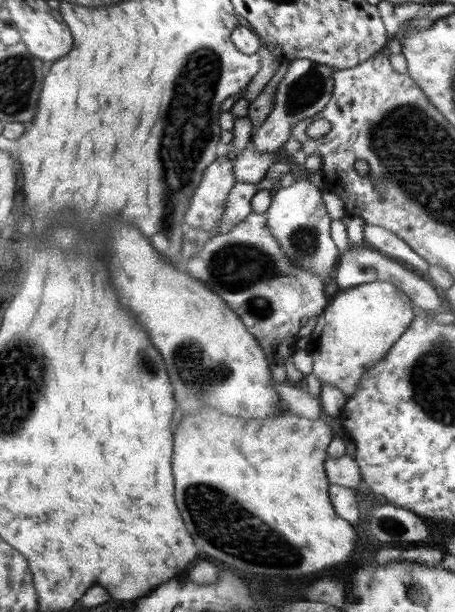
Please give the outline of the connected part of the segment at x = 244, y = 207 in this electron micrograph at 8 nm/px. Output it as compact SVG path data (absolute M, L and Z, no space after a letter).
M235 182L227 198L226 210L224 211L223 217L220 219L218 227L214 229L214 233L210 234L227 233L237 223L243 221L252 212L252 197L257 192L257 184Z

